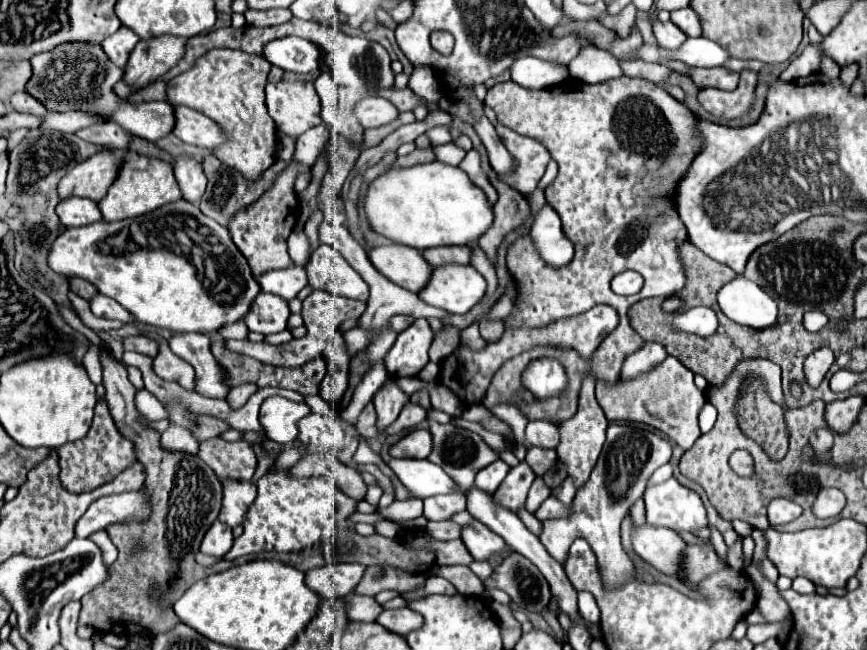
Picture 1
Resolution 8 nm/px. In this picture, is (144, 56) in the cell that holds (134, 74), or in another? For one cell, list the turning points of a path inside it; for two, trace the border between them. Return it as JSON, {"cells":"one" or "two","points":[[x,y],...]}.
{"cells":"one","points":[[141,68]]}

